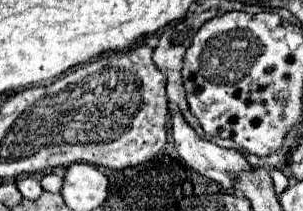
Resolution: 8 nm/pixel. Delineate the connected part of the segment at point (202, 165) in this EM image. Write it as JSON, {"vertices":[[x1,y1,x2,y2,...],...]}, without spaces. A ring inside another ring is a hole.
{"vertices":[[175,112,171,116,171,138,175,142,177,152,181,154,181,158,187,162,187,166,191,166,195,172,199,172,201,176,215,180,217,184,221,184,223,188,231,188,231,174,239,174,239,170,249,170,249,162,243,158,241,152,237,150,229,150,229,148,221,148,217,144,213,144,207,138,201,138,183,118,181,112]]}

